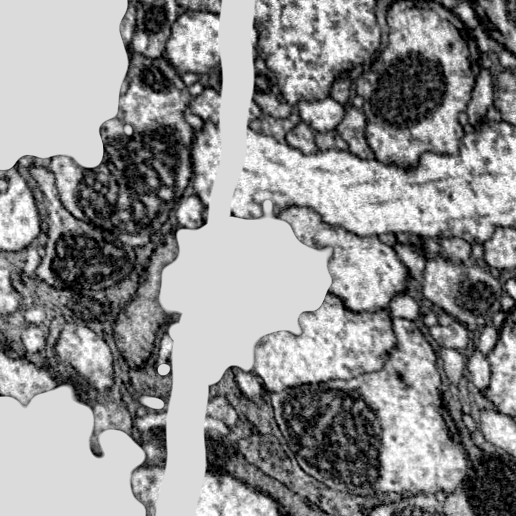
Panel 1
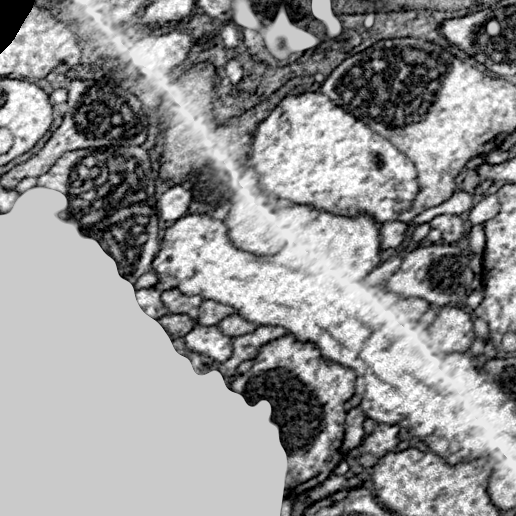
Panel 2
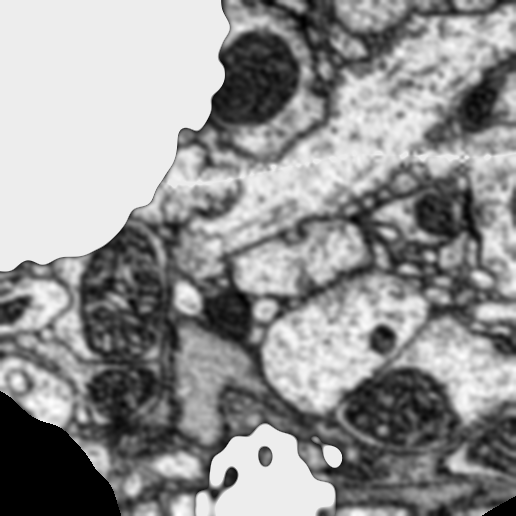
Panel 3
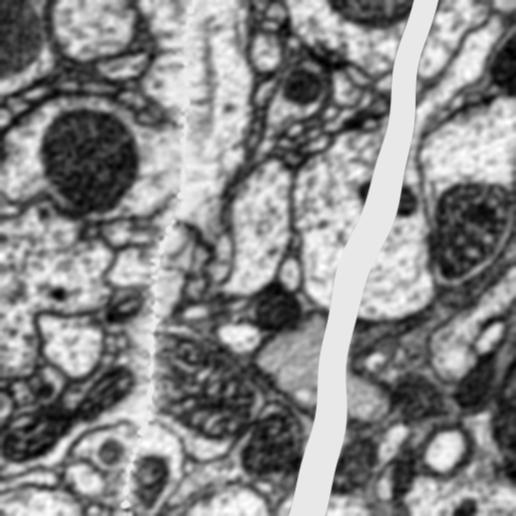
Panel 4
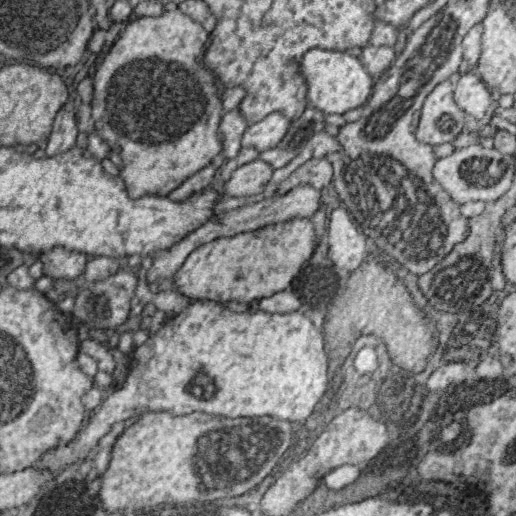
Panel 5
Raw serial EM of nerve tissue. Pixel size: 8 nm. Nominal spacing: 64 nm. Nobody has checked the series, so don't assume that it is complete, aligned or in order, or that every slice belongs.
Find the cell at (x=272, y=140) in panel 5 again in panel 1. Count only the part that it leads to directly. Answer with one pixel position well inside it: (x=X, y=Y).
(x=325, y=115)

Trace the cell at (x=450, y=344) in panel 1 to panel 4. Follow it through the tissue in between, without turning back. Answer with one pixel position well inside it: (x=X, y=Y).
(x=343, y=92)

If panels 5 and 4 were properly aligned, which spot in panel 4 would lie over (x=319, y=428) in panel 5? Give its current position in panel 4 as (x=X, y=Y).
(x=442, y=317)

